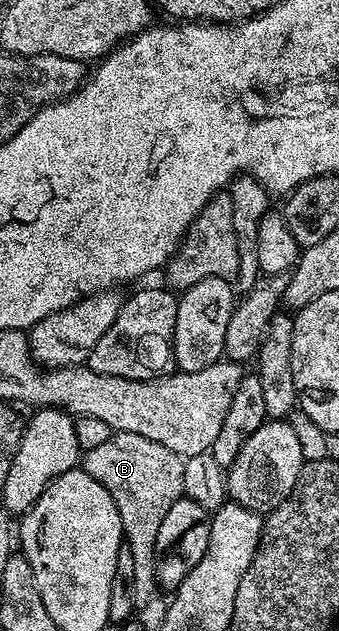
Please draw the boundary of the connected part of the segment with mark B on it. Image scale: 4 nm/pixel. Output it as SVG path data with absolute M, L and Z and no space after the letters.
M114 432L107 442L83 456L83 471L104 486L119 510L123 540L135 562L133 597L137 610L145 608L159 592L156 566L159 525L167 510L171 510L183 495L184 465L183 457L167 450L167 446L151 442L151 438L143 438L143 434L130 432Z

